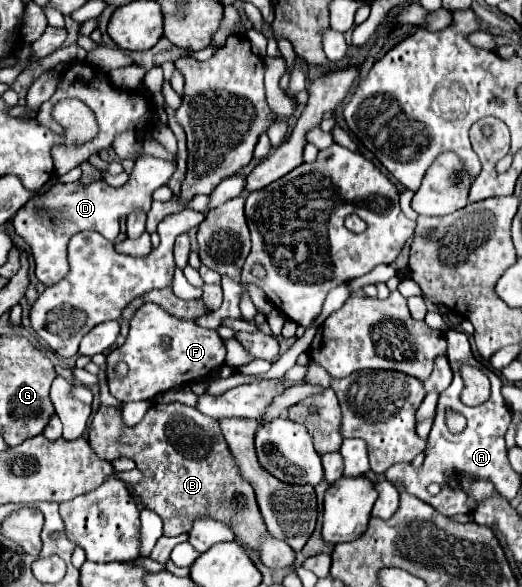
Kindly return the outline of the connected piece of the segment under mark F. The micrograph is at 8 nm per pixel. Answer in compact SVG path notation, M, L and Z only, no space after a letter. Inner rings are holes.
M144 304L130 322L126 342L108 354L108 388L110 394L120 402L152 400L174 386L208 378L214 368L224 362L224 358L226 348L216 330L202 328L194 320L178 320L164 308L158 308L158 304ZM162 336L172 338L168 348L162 346ZM118 362L128 366L128 374L122 378L116 376Z

